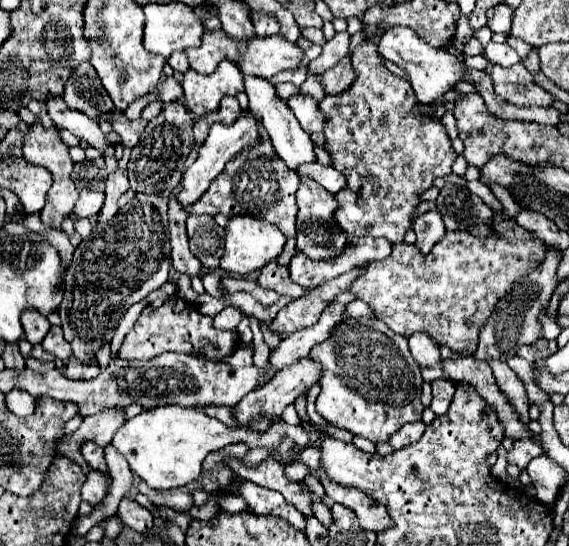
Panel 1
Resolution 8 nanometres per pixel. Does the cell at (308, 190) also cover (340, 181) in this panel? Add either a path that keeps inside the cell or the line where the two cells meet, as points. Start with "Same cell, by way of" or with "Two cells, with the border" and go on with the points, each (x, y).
Two cells, with the border (299, 174), (309, 175), (318, 184), (324, 186), (328, 192), (335, 195)

